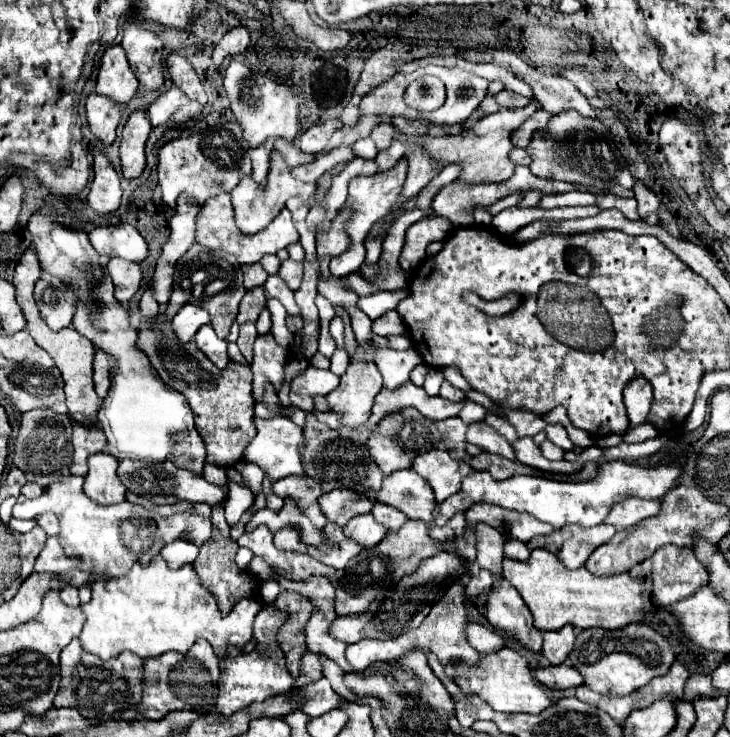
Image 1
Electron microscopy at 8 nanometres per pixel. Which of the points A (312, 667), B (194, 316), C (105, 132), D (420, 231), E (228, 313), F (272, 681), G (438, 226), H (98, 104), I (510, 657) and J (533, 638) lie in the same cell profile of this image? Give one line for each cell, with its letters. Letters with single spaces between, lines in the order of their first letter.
A
B
C H
D G
E
F
I
J

